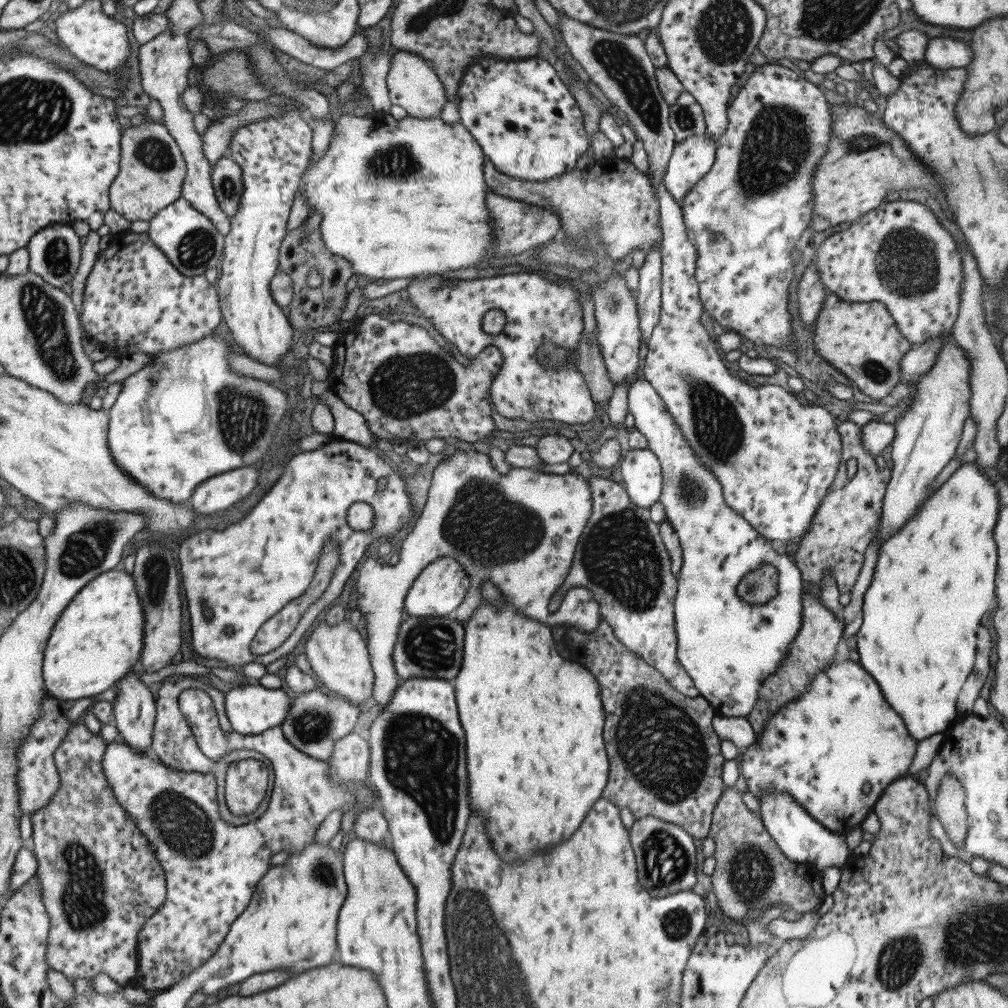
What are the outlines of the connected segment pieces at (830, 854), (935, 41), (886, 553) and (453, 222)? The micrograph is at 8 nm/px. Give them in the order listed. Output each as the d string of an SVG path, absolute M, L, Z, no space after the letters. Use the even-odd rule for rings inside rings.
M766 793L759 802L759 816L763 827L775 841L779 850L797 864L810 864L821 872L823 868L840 868L847 861L849 849L845 845L845 833L834 833L819 824L807 814L788 795L784 793Z
M952 37L929 38L924 50L924 62L941 70L965 67L971 56L971 45Z
M974 461L961 462L957 470L923 500L911 520L878 547L871 582L863 595L862 623L855 634L858 664L879 684L883 699L903 720L907 733L917 743L932 734L944 734L957 718L957 694L973 666L975 630L981 616L995 604L997 550L993 525L997 521L997 507L999 502L993 482Z
M386 111L373 112L371 115L355 117L350 113L343 113L337 122L332 126L331 139L325 154L319 160L309 160L306 165L306 172L298 187L297 194L306 198L308 210L315 207L313 213L321 214L318 224L321 241L325 248L332 255L339 255L351 263L353 274L357 274L361 280L366 277L372 279L384 278L409 278L414 276L436 275L449 270L461 270L461 268L475 267L483 260L491 258L491 248L496 244L493 224L489 219L489 212L486 208L486 185L484 184L484 173L482 169L483 153L479 145L473 140L471 133L459 121L455 123L443 123L441 117L411 117L406 115L401 120L395 120Z

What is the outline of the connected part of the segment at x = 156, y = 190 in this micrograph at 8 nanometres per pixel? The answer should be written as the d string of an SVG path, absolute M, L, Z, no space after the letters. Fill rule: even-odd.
M145 121L126 128L120 134L118 173L108 189L110 208L130 223L151 220L159 210L180 198L185 173L182 154L162 124Z

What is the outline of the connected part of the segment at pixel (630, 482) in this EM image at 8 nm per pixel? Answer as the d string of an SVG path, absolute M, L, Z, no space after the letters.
M629 449L618 464L623 488L635 506L648 509L658 502L661 471L657 457L649 449Z

